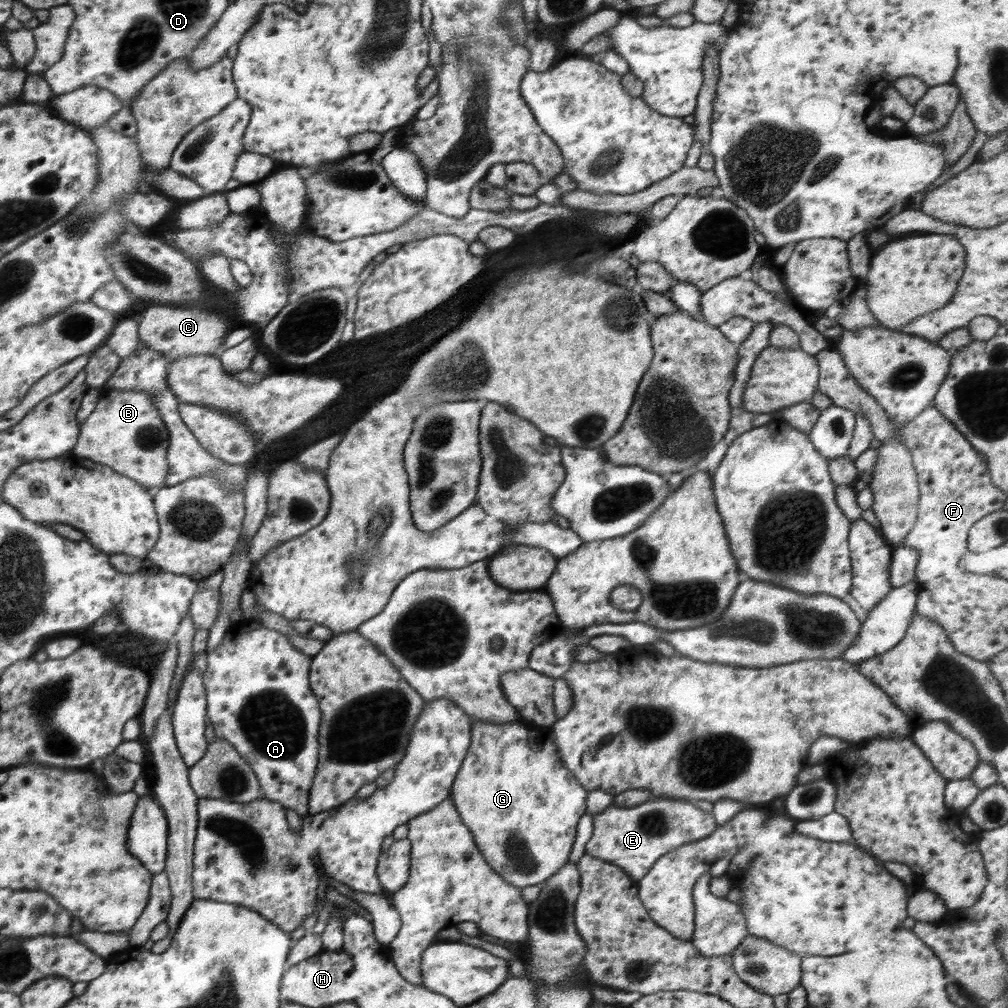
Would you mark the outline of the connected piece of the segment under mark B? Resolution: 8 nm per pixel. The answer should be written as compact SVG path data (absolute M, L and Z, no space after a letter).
M103 386L94 410L82 424L82 432L72 455L112 467L112 470L128 475L150 490L164 484L170 439L151 395L136 389Z

